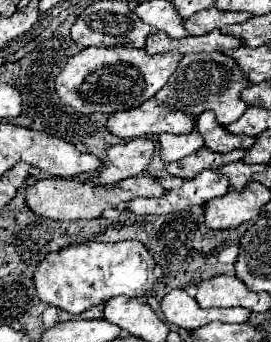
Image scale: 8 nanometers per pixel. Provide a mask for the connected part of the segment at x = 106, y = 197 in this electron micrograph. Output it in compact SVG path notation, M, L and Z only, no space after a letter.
M147 174L127 178L127 180L117 182L113 186L101 186L101 184L91 184L91 182L83 184L83 182L65 180L65 178L43 178L25 190L25 204L37 216L45 216L45 218L59 220L59 222L69 222L69 220L81 220L81 218L83 220L97 218L103 210L123 206L125 202L139 198L139 196L141 198L155 198L155 196L163 196L163 194L165 194L165 190L157 184L157 180Z

